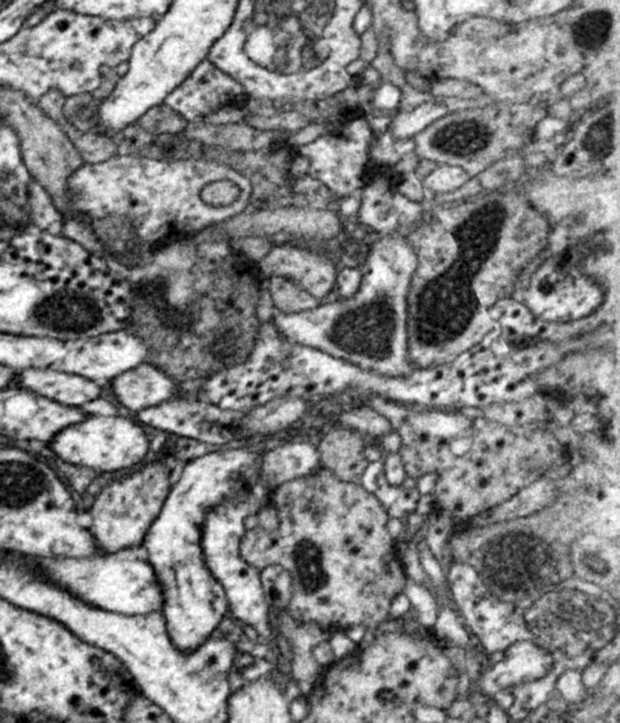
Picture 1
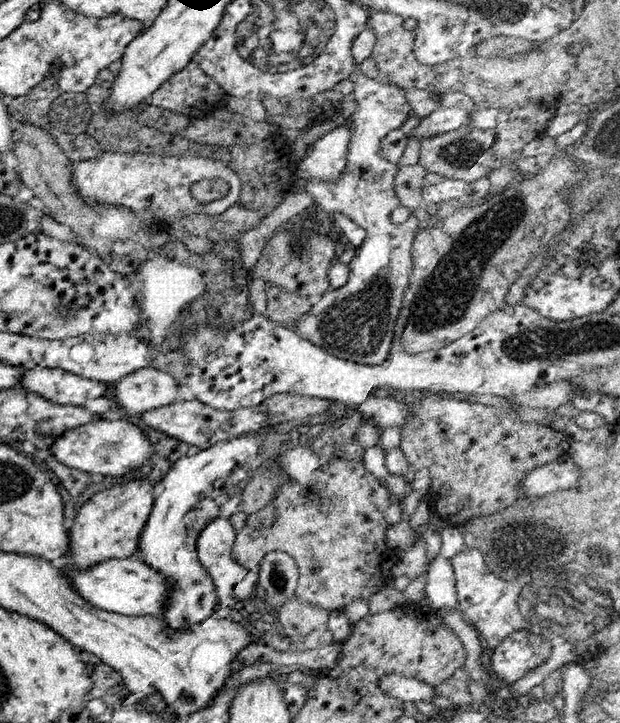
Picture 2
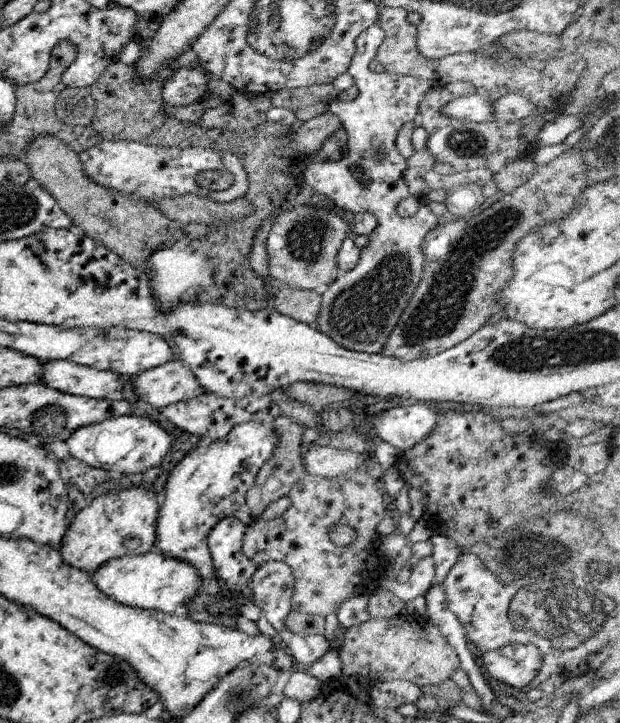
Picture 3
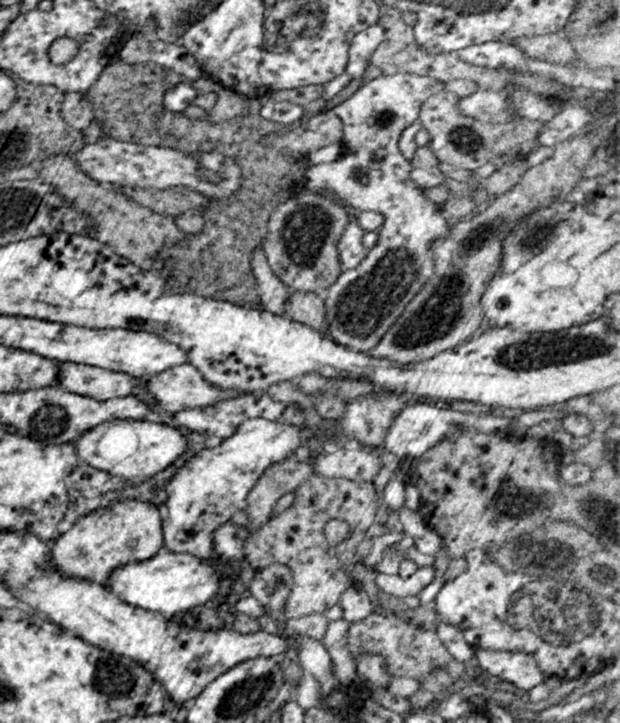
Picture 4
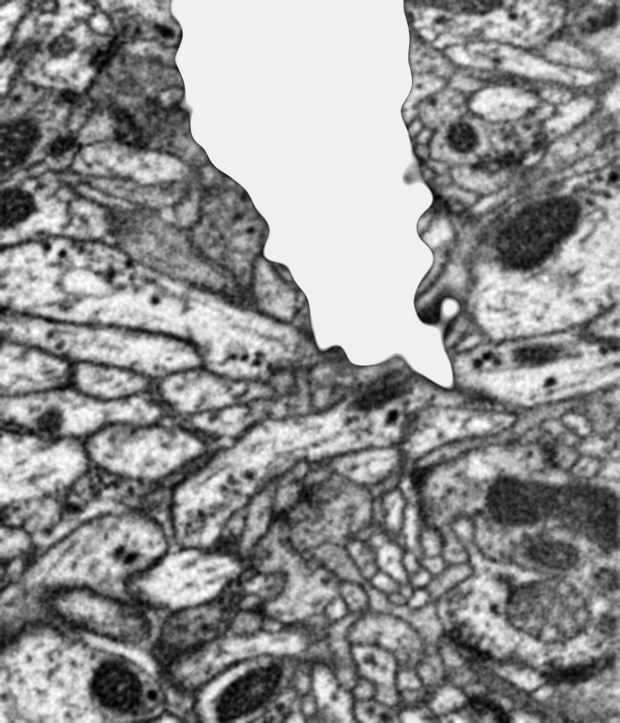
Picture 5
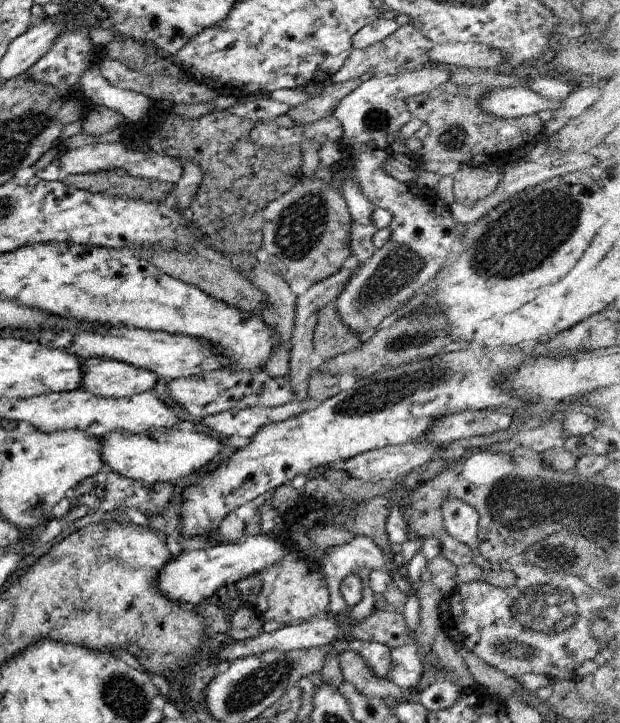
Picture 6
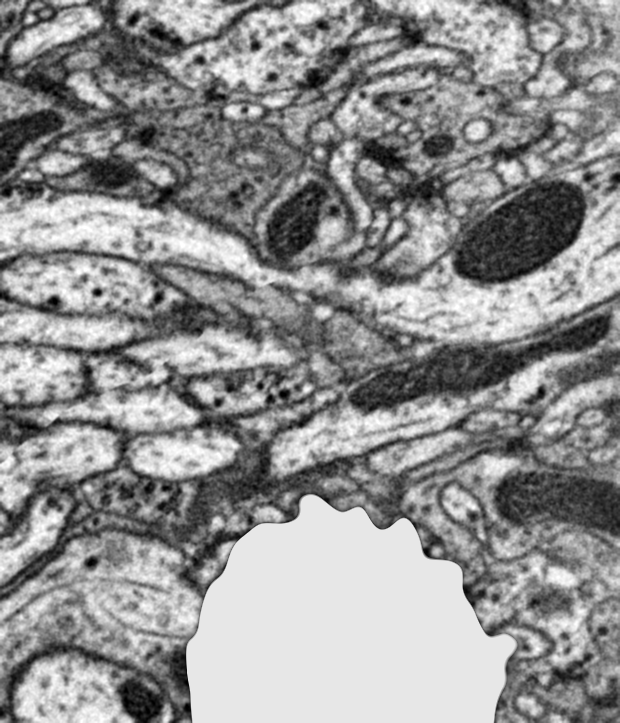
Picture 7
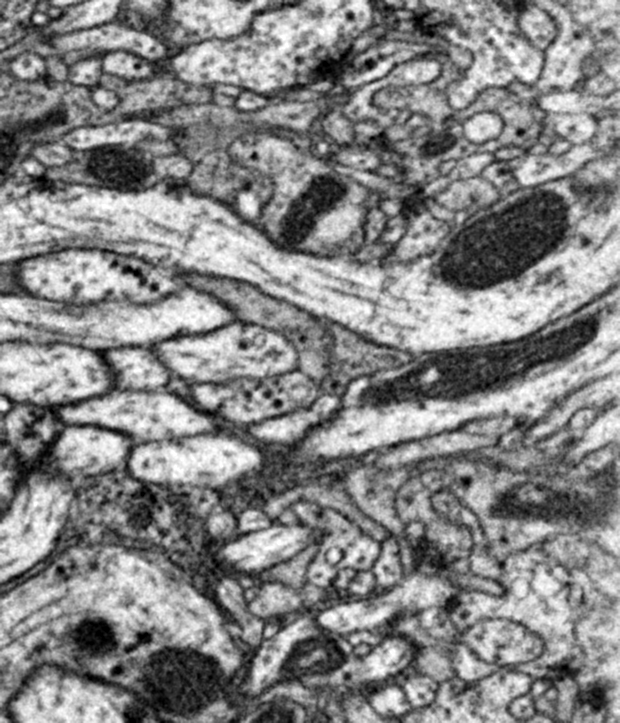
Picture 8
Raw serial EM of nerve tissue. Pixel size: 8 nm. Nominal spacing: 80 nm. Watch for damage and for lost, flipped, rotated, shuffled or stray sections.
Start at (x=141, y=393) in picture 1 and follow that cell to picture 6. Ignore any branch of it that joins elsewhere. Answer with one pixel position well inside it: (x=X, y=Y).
(x=205, y=395)

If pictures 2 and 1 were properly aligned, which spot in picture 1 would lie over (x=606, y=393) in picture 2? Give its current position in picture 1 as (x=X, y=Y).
(x=595, y=393)

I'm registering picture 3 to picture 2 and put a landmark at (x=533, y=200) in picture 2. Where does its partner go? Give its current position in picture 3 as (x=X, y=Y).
(x=528, y=208)

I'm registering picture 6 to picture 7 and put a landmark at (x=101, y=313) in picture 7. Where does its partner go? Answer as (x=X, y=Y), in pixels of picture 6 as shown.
(x=108, y=309)

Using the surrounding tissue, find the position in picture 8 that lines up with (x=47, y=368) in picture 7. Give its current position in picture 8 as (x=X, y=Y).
(x=54, y=364)

